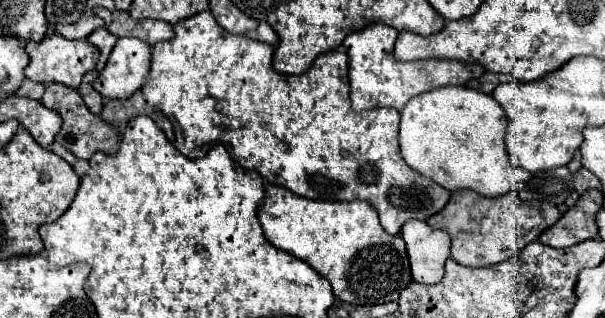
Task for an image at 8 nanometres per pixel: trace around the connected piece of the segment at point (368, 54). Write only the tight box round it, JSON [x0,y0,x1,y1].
[344,23,484,111]

